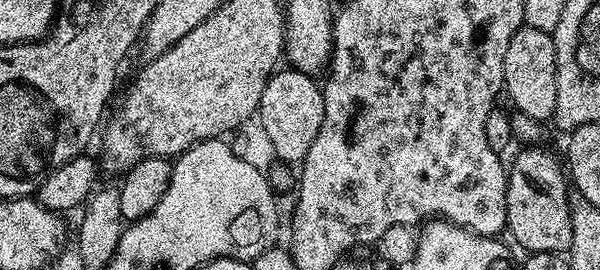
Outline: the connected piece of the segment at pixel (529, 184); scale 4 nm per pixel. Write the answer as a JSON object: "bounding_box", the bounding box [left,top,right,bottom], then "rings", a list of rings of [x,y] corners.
{"bounding_box":[506,146,573,253],"rings":[[[527,146],[509,164],[507,174],[506,231],[524,248],[524,253],[566,253],[573,242],[569,218],[569,176],[564,165],[544,146]]]}

